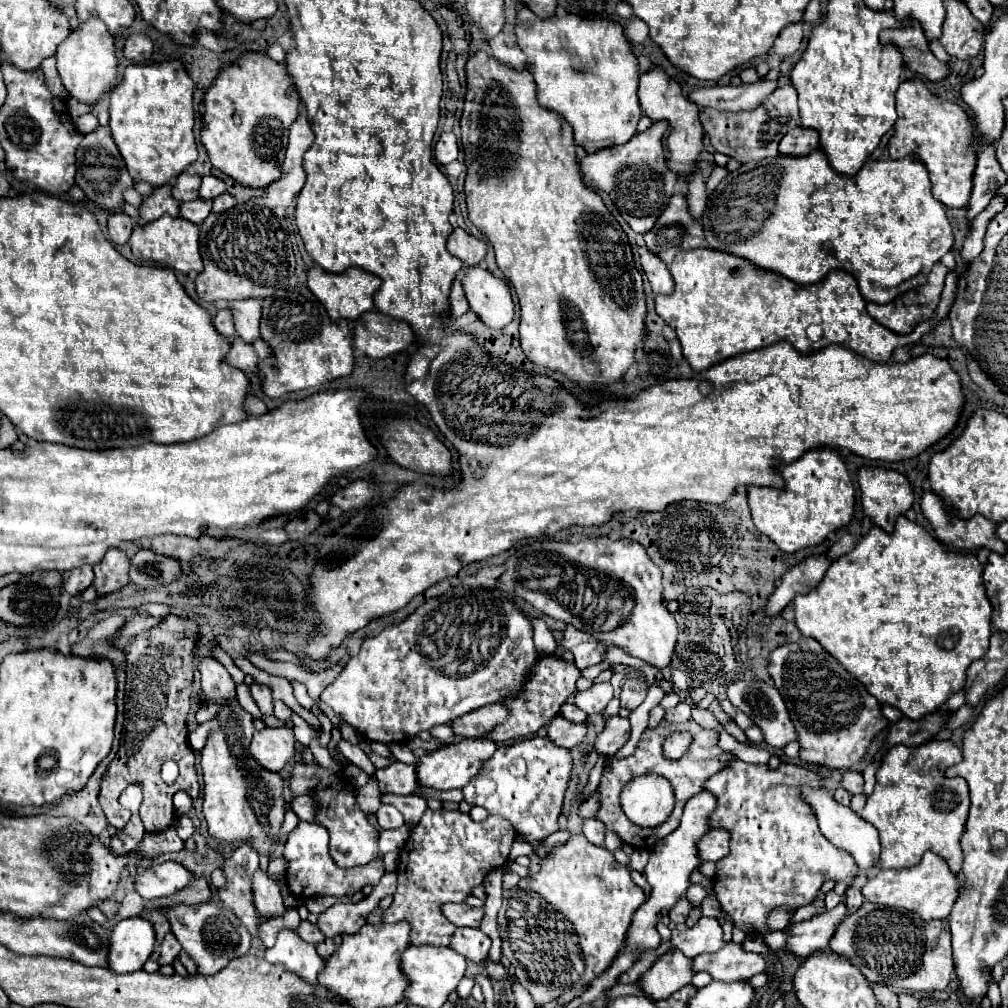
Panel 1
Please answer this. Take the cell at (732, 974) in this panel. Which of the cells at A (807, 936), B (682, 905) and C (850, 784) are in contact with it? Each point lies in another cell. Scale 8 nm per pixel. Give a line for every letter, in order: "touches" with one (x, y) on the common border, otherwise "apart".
A: apart
B: apart
C: apart

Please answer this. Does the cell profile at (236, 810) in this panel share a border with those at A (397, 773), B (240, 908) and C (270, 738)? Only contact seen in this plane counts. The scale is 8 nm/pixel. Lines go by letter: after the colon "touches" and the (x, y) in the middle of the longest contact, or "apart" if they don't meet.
A: apart
B: touches (251, 845)
C: touches (255, 760)

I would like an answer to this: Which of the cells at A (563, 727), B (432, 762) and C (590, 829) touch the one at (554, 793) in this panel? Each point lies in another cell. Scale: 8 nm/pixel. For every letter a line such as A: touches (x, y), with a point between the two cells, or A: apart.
A: touches (555, 744)
B: touches (481, 766)
C: apart

